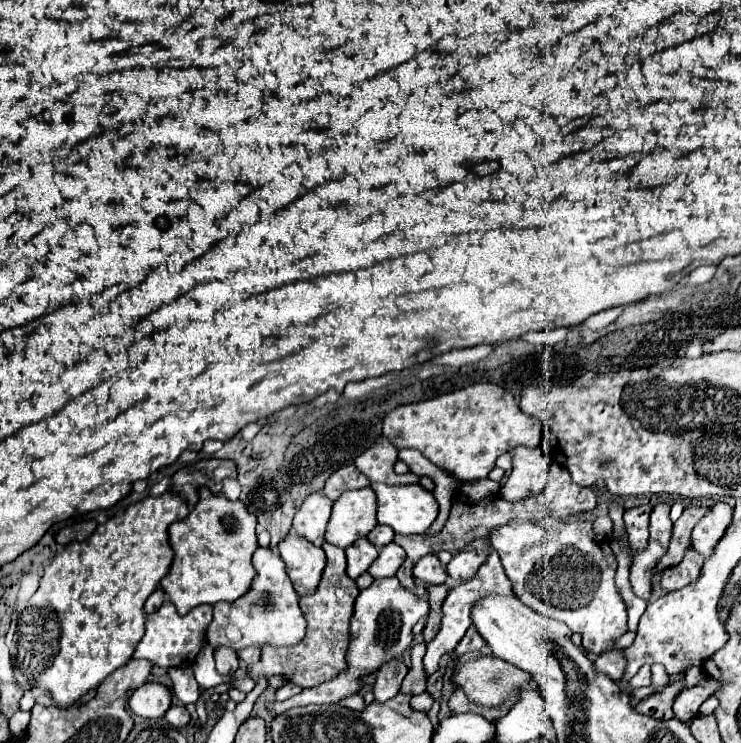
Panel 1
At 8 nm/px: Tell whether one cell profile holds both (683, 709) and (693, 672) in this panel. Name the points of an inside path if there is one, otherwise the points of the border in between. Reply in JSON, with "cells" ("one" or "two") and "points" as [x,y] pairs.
{"cells":"two","points":[[685,688],[694,687],[694,685],[697,685],[702,679],[705,679],[707,676]]}

